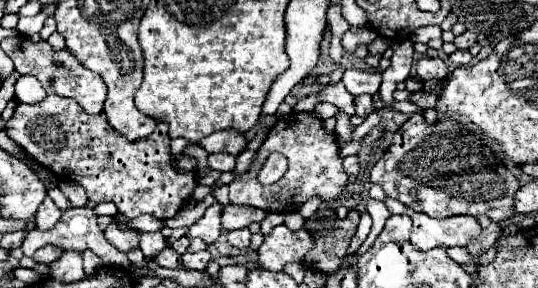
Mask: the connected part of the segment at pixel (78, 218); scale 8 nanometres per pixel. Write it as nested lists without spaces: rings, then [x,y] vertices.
[[[79,207],[79,209],[67,209],[63,211],[63,217],[59,219],[59,223],[51,229],[51,231],[39,231],[39,229],[31,229],[27,233],[27,239],[23,241],[23,253],[25,255],[33,255],[37,249],[45,247],[45,245],[57,245],[61,249],[77,249],[77,251],[85,251],[85,249],[91,249],[95,255],[101,257],[101,261],[107,265],[107,267],[119,267],[119,269],[129,269],[131,263],[125,261],[125,257],[119,257],[119,251],[115,247],[111,247],[107,243],[107,239],[103,237],[101,233],[101,227],[97,225],[97,215],[91,207]]]

